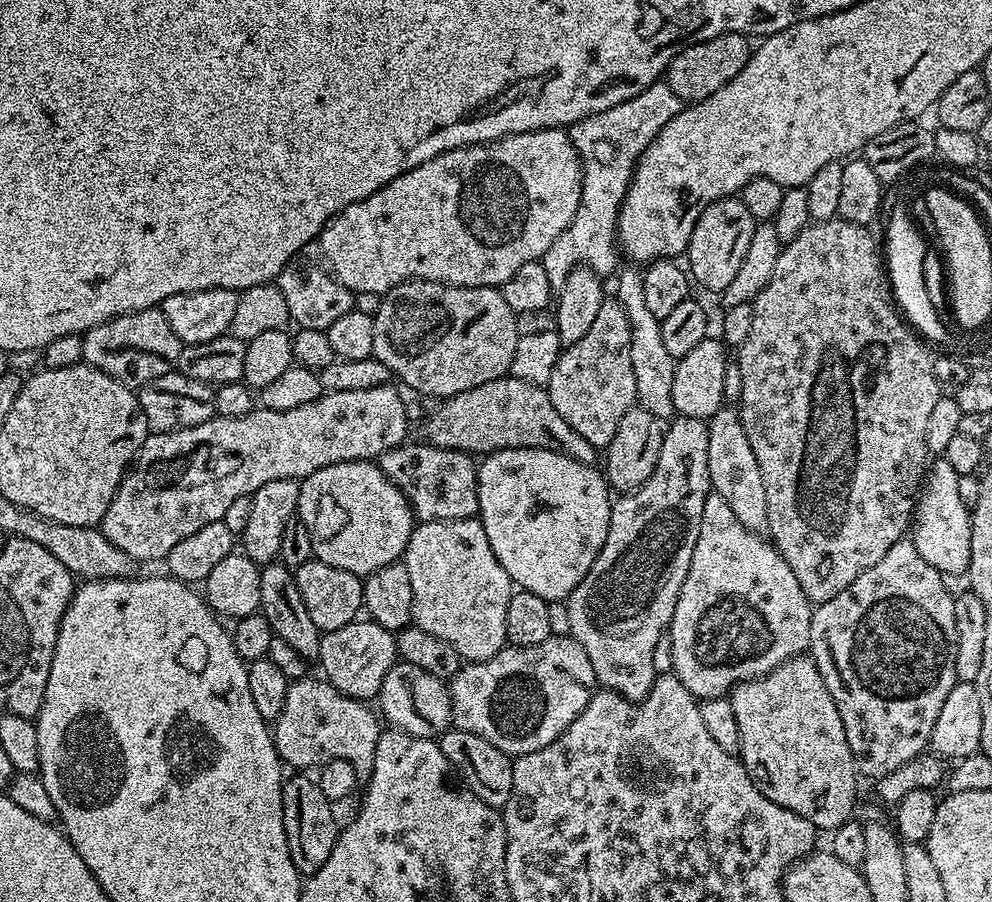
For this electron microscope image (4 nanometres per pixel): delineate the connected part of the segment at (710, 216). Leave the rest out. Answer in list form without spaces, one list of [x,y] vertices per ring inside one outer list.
[[[739,198],[715,200],[705,206],[694,226],[694,234],[690,234],[686,253],[686,268],[691,279],[695,283],[697,280],[708,292],[723,294],[742,267],[742,258],[746,258],[746,250],[750,250],[750,238],[754,238],[757,223]]]

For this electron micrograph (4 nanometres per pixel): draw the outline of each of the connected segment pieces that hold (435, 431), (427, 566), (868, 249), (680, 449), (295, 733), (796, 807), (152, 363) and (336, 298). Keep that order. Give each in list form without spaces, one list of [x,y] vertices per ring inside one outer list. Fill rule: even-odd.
[[[514,375],[494,378],[494,382],[482,382],[482,386],[474,386],[470,390],[462,390],[458,394],[441,399],[436,409],[427,413],[423,421],[427,443],[439,448],[453,448],[469,454],[487,454],[511,448],[537,448],[550,450],[554,454],[566,454],[566,458],[574,458],[583,464],[595,465],[598,460],[598,449],[590,446],[574,426],[569,426],[566,418],[554,410],[554,402],[550,402],[547,387],[526,382]]]
[[[479,519],[426,520],[417,523],[412,529],[402,562],[410,573],[410,590],[414,590],[412,624],[415,627],[426,630],[426,634],[434,634],[434,638],[442,638],[442,642],[450,642],[464,662],[489,660],[505,648],[508,644],[506,606],[510,606],[514,585],[510,574],[502,570],[502,562],[494,558],[490,538],[486,538],[486,530]]]
[[[833,218],[809,223],[795,238],[787,241],[778,254],[778,263],[774,265],[774,274],[770,274],[770,282],[766,282],[762,294],[758,294],[751,303],[754,322],[750,325],[746,342],[742,342],[738,349],[742,372],[738,411],[746,438],[750,438],[754,458],[758,458],[758,470],[762,470],[762,486],[766,486],[766,532],[771,543],[782,554],[786,566],[794,570],[798,586],[802,586],[813,605],[834,598],[834,594],[842,594],[842,590],[846,590],[846,586],[850,586],[858,574],[870,570],[874,562],[882,559],[894,542],[905,539],[913,519],[917,495],[930,463],[930,450],[926,446],[926,421],[930,419],[934,402],[938,402],[942,394],[942,386],[934,378],[933,353],[928,353],[929,345],[906,323],[892,294],[885,253],[868,231],[863,224],[851,224],[849,220]]]
[[[677,415],[665,427],[664,437],[662,438],[662,450],[658,454],[658,462],[654,466],[654,474],[650,474],[650,478],[646,478],[646,482],[642,482],[642,486],[638,486],[638,490],[625,492],[613,499],[612,513],[610,514],[610,530],[606,534],[606,542],[602,546],[598,558],[594,558],[594,566],[590,566],[586,578],[582,578],[582,582],[578,582],[578,586],[568,595],[566,601],[569,612],[569,633],[576,639],[578,646],[582,646],[582,650],[586,650],[586,658],[590,658],[590,666],[594,666],[595,683],[601,689],[617,692],[628,700],[637,702],[645,700],[658,675],[653,663],[654,646],[657,645],[658,638],[662,637],[664,632],[669,631],[672,615],[674,614],[674,606],[678,602],[678,594],[682,590],[682,582],[686,582],[686,574],[690,570],[690,558],[694,558],[694,546],[698,542],[698,526],[702,526],[702,506],[706,506],[706,498],[712,492],[710,466],[706,462],[706,450],[709,446],[708,426],[703,420]]]
[[[305,678],[289,683],[286,700],[282,702],[282,712],[278,714],[271,729],[276,753],[292,770],[303,769],[300,767],[304,764],[304,736],[312,736],[312,752],[316,755],[317,765],[329,764],[331,760],[345,760],[350,762],[350,766],[354,766],[357,777],[367,782],[374,766],[374,750],[382,731],[377,713],[372,713],[365,701],[342,694],[327,680],[312,679]]]
[[[804,654],[794,656],[762,678],[742,680],[732,689],[730,699],[740,735],[739,758],[770,802],[794,810],[794,814],[806,818],[817,830],[831,830],[853,819],[858,781],[856,760],[850,742],[846,742],[842,714],[838,714],[838,706],[830,698],[830,690],[826,690],[826,682],[822,682],[822,674],[818,674],[818,666],[812,659]]]
[[[159,307],[115,316],[112,320],[94,326],[82,336],[83,363],[102,370],[102,374],[133,390],[173,371],[181,347],[178,334],[170,330],[170,322],[166,322],[166,314]]]
[[[319,243],[302,246],[302,250],[298,250],[286,266],[282,266],[274,282],[282,290],[286,306],[290,306],[291,323],[301,328],[326,330],[334,326],[342,314],[353,311],[354,294],[332,275]]]

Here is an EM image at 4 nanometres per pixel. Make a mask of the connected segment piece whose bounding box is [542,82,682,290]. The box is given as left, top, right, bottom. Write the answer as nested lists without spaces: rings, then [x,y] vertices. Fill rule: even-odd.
[[[657,82],[642,90],[642,94],[618,106],[610,106],[610,110],[590,114],[567,129],[574,150],[580,155],[584,181],[582,198],[570,226],[566,226],[562,234],[558,234],[542,261],[546,278],[550,278],[553,290],[560,289],[566,278],[570,278],[570,270],[581,266],[590,266],[594,274],[601,278],[615,277],[618,271],[616,223],[622,202],[626,198],[626,190],[636,172],[636,164],[646,146],[654,142],[658,130],[662,130],[662,126],[666,126],[666,122],[670,122],[670,118],[674,118],[681,107],[678,94],[670,90],[668,83]]]

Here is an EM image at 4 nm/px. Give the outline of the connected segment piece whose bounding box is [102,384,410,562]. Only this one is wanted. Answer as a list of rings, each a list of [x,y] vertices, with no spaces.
[[[388,384],[364,390],[325,391],[314,402],[294,410],[270,410],[260,406],[242,418],[216,416],[198,426],[179,428],[173,432],[154,432],[147,436],[140,454],[114,494],[102,521],[102,531],[122,554],[130,554],[134,562],[163,561],[190,534],[224,519],[226,509],[243,496],[251,496],[266,482],[305,480],[314,470],[351,460],[375,461],[386,450],[405,443],[410,427],[405,397]]]

